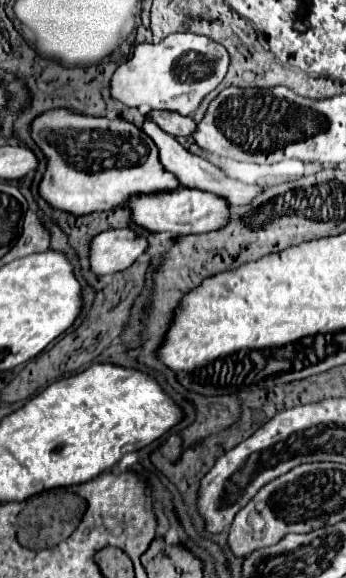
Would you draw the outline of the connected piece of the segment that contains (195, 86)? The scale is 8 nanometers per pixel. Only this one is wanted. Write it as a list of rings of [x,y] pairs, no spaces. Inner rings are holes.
[[[171,33],[159,43],[139,43],[133,57],[119,65],[111,79],[111,95],[137,109],[165,109],[193,115],[229,69],[229,53],[221,43],[197,33]]]

